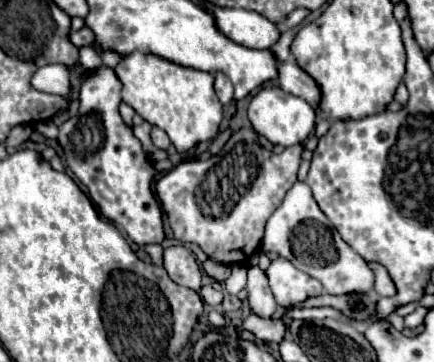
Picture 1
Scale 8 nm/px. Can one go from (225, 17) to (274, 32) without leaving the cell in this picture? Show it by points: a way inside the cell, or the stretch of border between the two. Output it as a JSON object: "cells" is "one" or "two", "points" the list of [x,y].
{"cells":"one","points":[[271,30]]}

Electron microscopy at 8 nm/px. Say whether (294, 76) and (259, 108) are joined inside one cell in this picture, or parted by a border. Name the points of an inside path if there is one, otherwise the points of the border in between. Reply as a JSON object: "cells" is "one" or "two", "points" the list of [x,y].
{"cells":"two","points":[[280,87],[290,95],[306,100],[309,106],[318,113]]}

